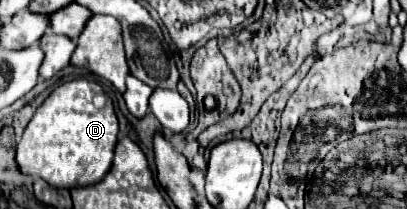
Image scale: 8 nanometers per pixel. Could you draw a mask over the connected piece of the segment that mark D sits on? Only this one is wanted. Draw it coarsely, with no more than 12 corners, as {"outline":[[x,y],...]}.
{"outline":[[71,80],[17,144],[23,174],[97,184],[119,122],[97,82]]}

